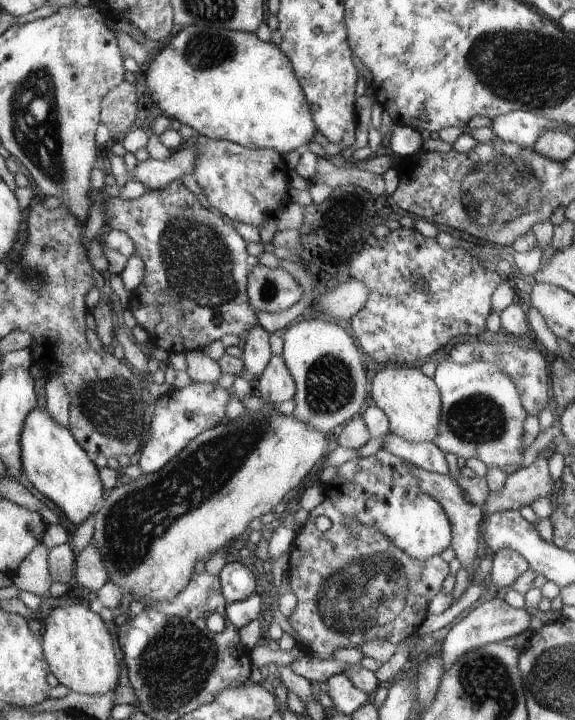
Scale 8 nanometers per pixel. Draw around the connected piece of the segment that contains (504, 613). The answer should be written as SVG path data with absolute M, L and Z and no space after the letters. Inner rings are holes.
M502 596L495 599L485 597L482 604L456 623L443 639L444 646L442 646L442 650L444 650L444 656L442 656L442 662L444 662L444 672L450 668L450 664L454 660L460 658L460 654L466 654L468 650L476 650L484 644L514 638L522 634L525 630L530 629L532 618L534 616L526 611L526 607L515 609L508 605Z

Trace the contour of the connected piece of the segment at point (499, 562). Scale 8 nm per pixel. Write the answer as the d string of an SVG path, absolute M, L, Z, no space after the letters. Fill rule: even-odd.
M497 550L494 553L490 577L493 584L501 590L508 590L513 582L524 572L528 572L531 566L528 561L514 550Z

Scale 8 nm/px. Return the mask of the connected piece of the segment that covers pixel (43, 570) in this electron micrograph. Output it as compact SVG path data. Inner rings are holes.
M40 542L20 564L13 583L20 591L34 593L44 597L50 592L52 583L55 582L49 572L47 560L49 549Z

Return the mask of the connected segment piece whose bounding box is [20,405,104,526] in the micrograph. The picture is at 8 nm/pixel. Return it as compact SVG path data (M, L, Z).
M36 406L28 415L20 440L22 450L22 473L30 484L48 500L52 500L64 511L76 526L84 523L98 508L100 496L104 494L98 478L98 467L86 456L68 426L58 423L45 406Z

